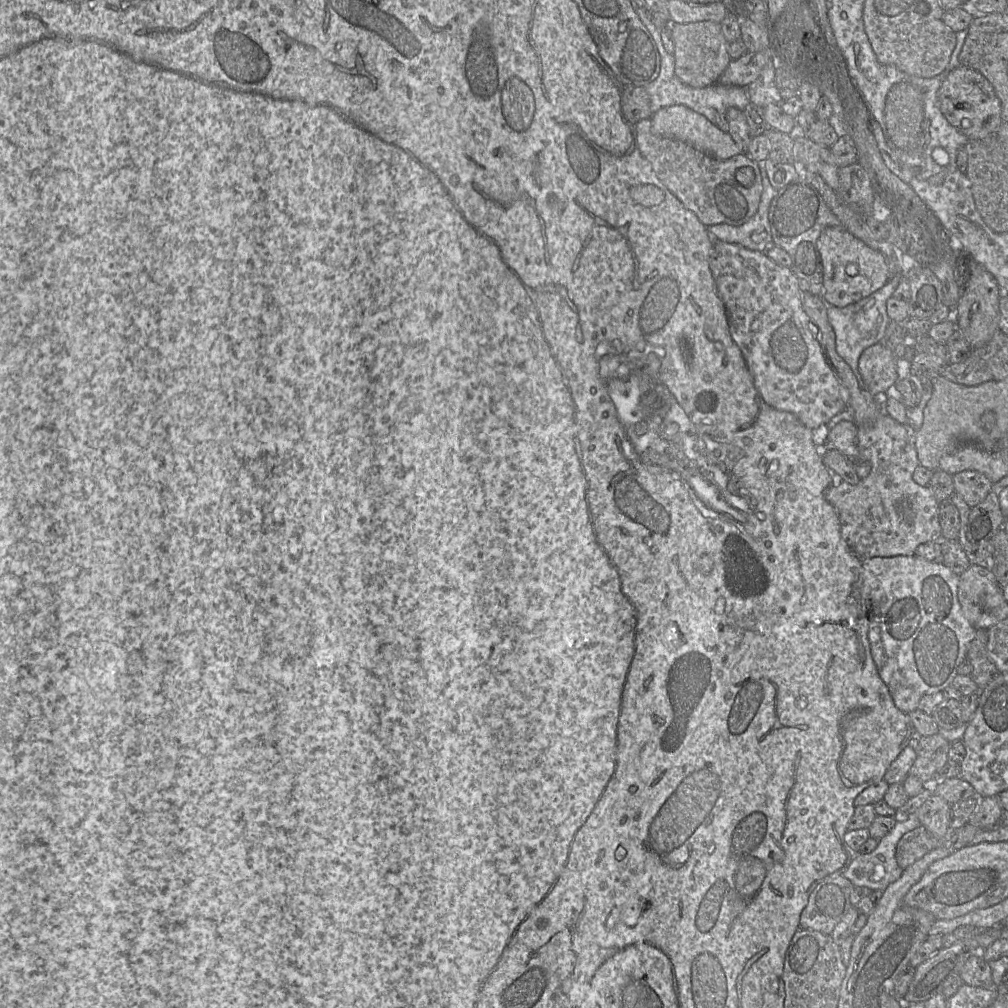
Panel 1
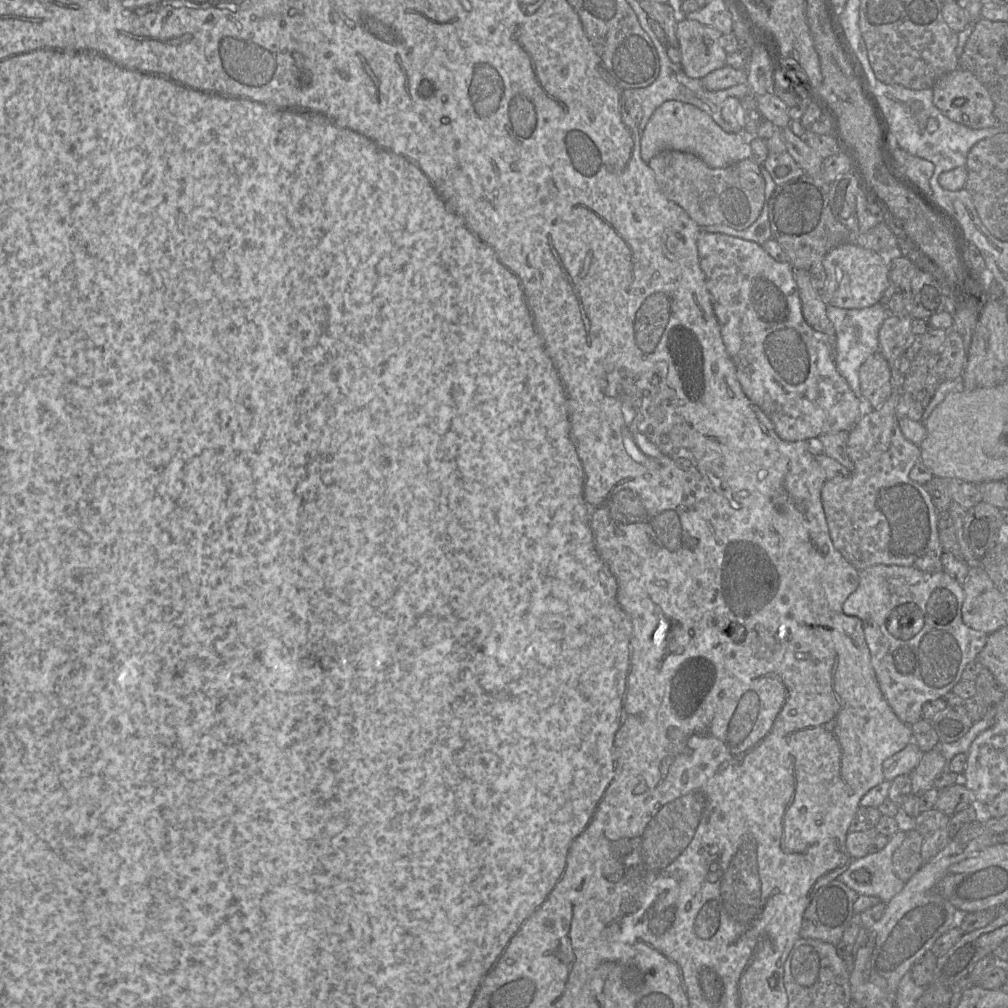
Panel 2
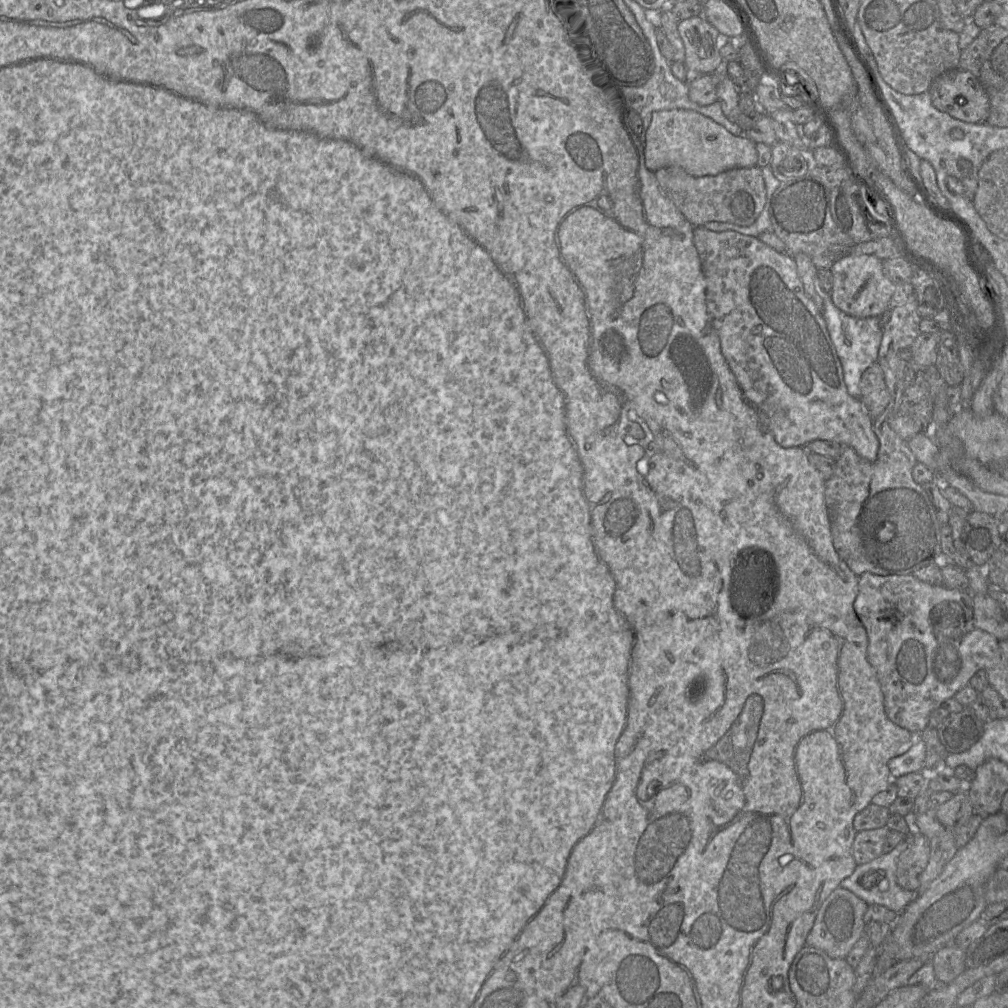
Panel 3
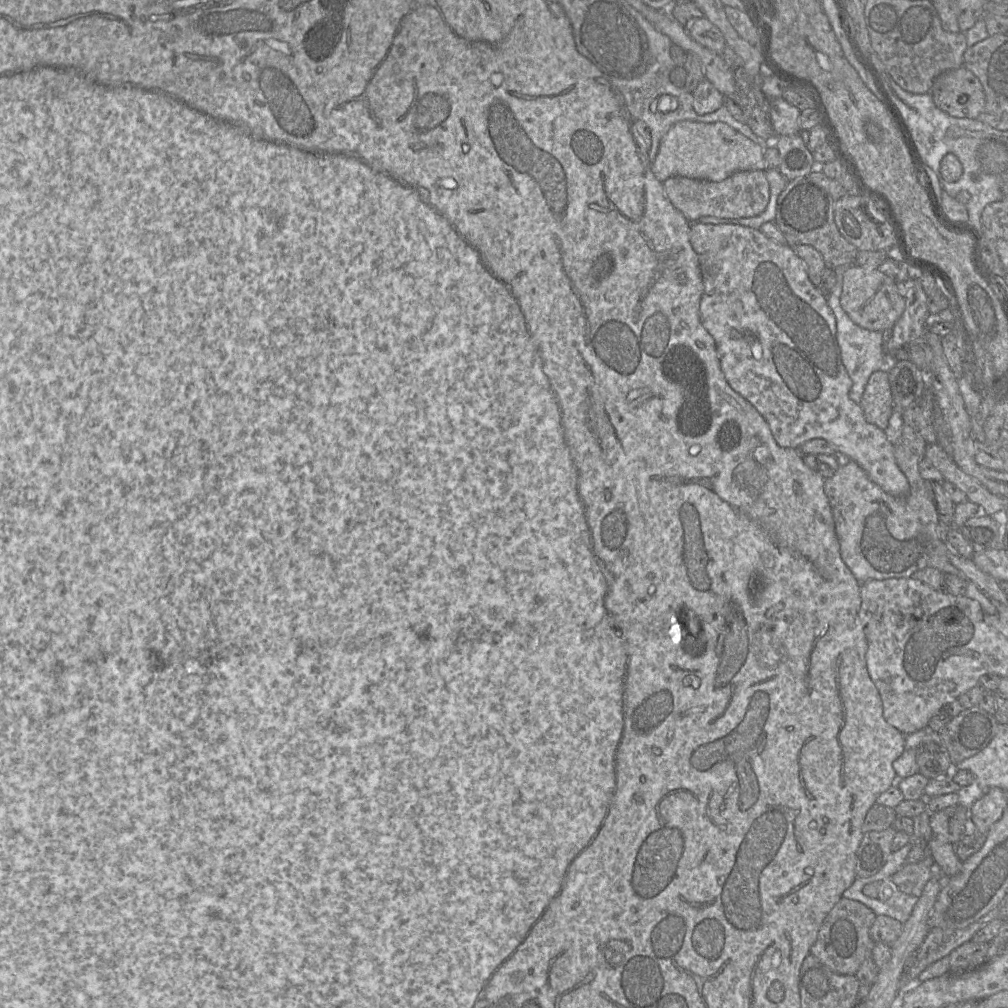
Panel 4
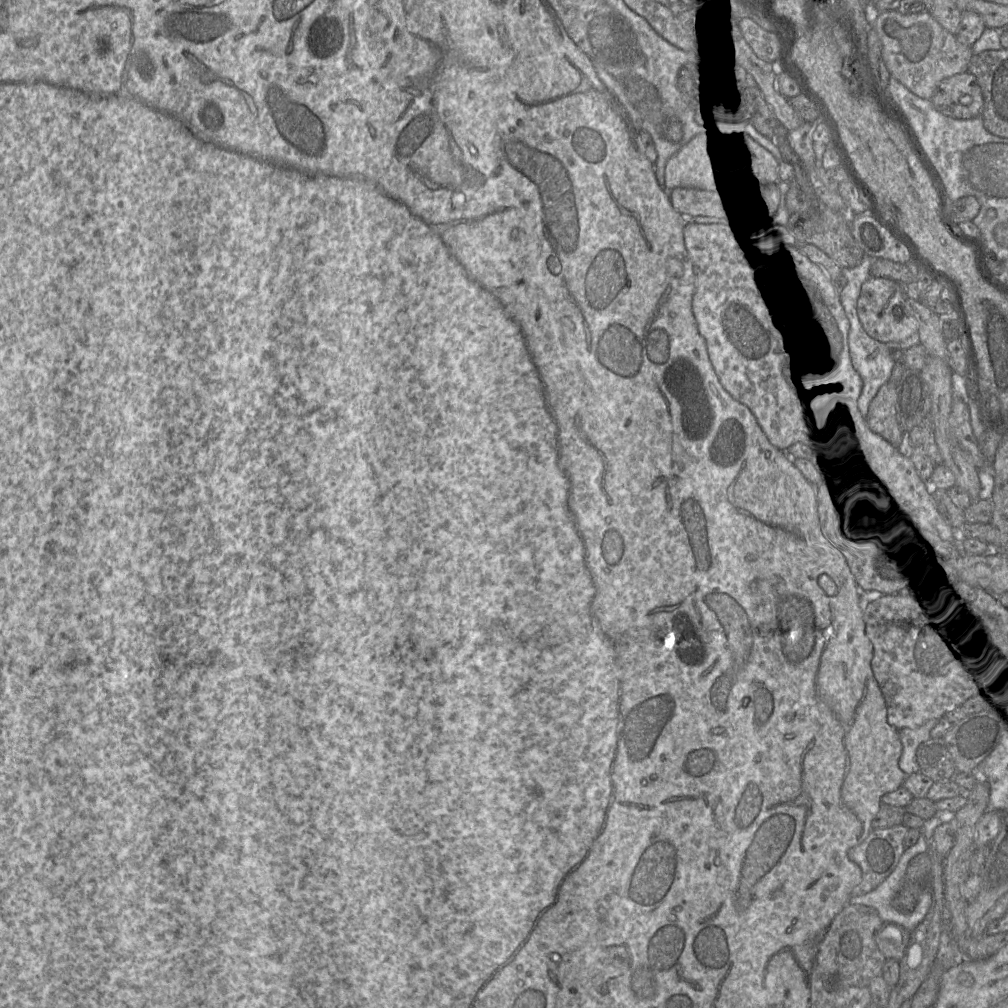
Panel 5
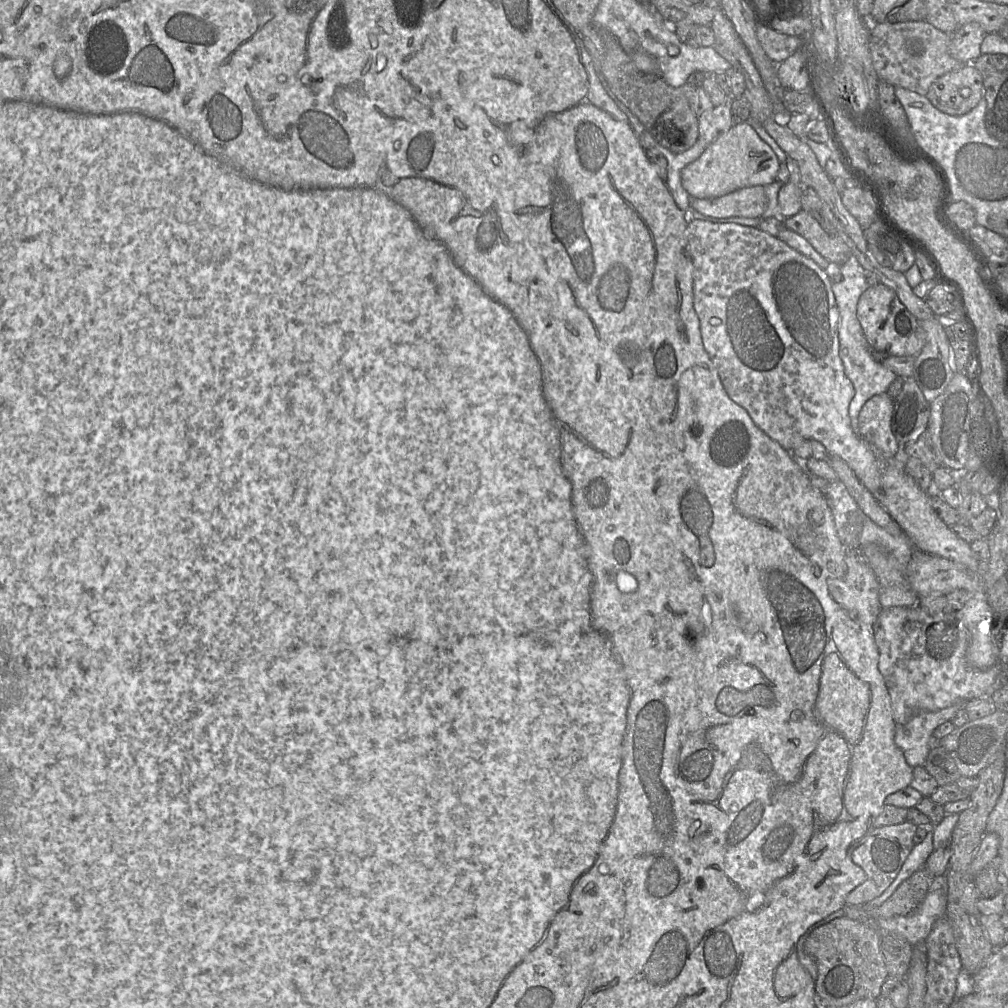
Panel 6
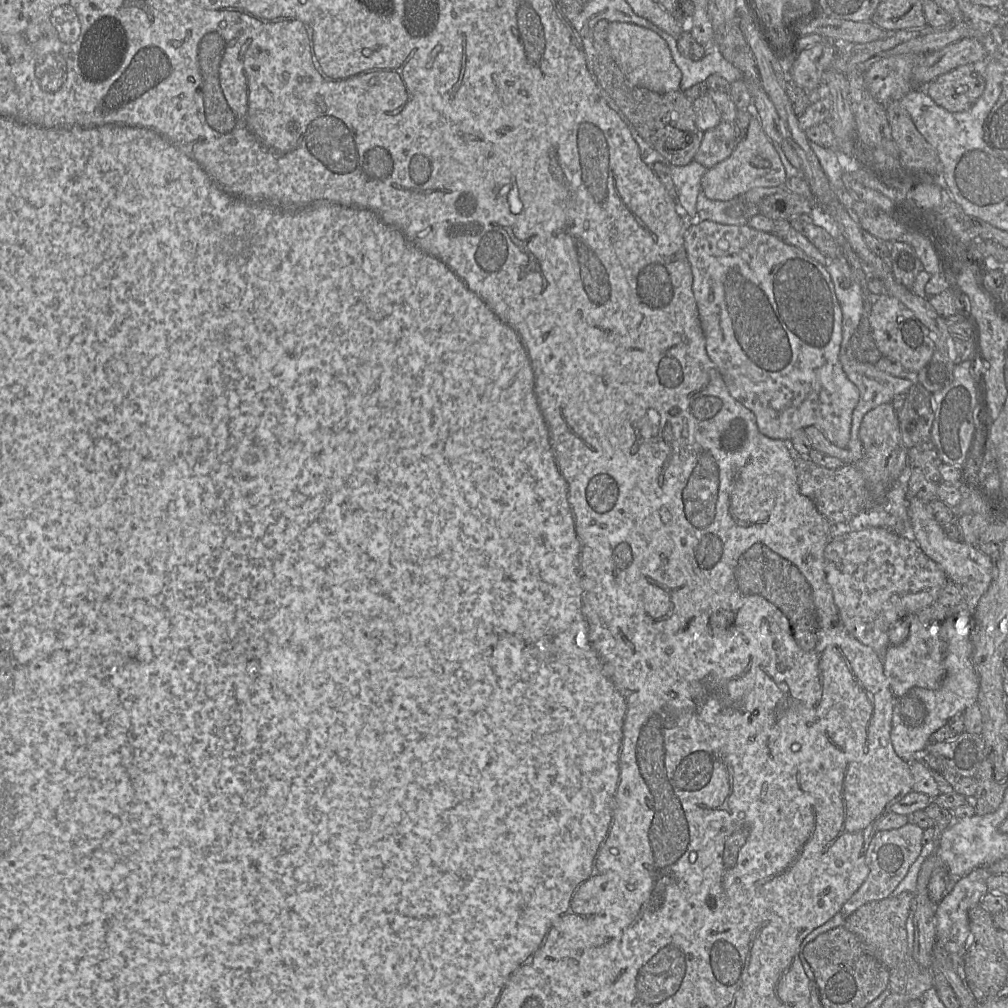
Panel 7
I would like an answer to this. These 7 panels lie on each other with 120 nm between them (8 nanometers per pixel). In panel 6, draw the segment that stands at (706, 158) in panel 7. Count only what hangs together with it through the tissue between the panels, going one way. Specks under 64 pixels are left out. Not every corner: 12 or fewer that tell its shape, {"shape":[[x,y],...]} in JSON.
{"shape":[[730,100],[698,117],[704,150],[734,124]]}

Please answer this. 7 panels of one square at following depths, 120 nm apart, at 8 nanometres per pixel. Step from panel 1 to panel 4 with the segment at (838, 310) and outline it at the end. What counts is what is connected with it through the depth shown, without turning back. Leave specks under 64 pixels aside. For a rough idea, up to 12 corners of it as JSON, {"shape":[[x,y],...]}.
{"shape":[[843,274],[827,303],[842,363],[860,404],[870,375],[884,368],[885,334],[855,324],[840,304]]}

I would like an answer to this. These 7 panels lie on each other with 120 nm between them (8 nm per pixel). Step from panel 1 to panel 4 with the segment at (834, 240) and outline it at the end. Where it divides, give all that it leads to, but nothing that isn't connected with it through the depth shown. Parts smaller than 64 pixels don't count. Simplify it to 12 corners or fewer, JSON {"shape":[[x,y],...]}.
{"shape":[[857,264],[840,304],[855,324],[889,332],[905,309],[893,279]]}

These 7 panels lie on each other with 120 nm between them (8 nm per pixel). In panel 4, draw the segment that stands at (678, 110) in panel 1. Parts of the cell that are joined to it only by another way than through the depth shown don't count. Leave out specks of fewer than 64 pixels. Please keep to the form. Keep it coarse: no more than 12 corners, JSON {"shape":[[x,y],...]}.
{"shape":[[680,121],[651,164],[720,182],[767,169],[764,149],[726,123]]}

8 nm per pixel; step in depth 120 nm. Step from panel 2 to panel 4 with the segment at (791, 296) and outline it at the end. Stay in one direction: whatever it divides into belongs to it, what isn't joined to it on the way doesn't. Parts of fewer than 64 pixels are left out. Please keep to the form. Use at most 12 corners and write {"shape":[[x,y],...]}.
{"shape":[[691,223],[701,321],[776,443],[893,496],[836,318],[789,245]]}

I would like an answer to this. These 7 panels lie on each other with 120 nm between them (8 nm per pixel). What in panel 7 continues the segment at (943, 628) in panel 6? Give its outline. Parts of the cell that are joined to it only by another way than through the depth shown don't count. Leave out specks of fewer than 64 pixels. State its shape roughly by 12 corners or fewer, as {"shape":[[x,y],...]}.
{"shape":[[941,622],[921,623],[883,656],[894,697],[939,689],[945,677]]}

